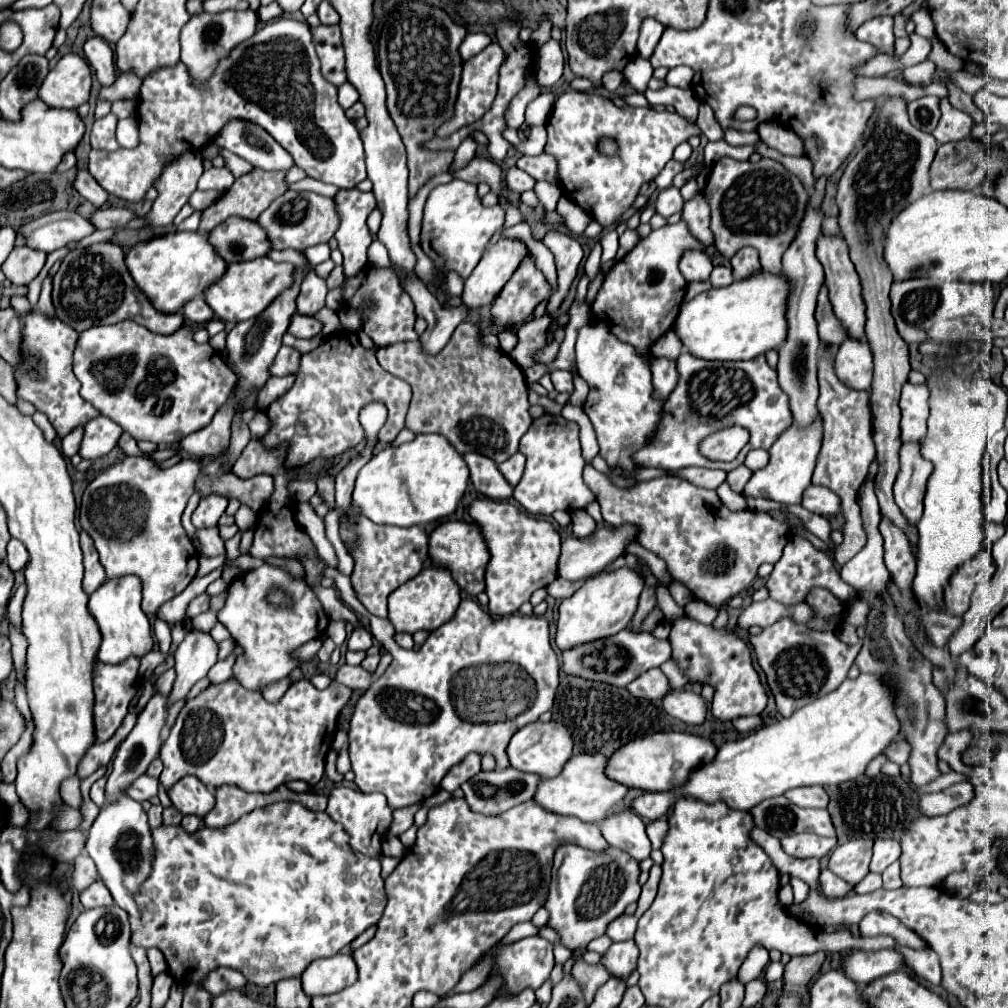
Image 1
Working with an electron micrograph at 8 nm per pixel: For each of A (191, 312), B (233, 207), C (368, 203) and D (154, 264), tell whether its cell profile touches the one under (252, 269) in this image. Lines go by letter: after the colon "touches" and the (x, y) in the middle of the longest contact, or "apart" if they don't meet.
A: touches (209, 305)
B: apart
C: apart
D: touches (217, 281)

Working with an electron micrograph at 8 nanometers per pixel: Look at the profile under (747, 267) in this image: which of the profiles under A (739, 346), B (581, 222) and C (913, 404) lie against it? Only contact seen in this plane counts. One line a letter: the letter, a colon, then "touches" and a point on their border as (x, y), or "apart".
A: touches (748, 274)
B: apart
C: apart

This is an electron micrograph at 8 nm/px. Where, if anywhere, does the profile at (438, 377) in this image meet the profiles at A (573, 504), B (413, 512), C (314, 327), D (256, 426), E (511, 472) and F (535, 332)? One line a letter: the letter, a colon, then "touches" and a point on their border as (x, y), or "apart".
A: touches (524, 434)
B: touches (445, 438)
C: apart
D: apart
E: touches (508, 458)
F: touches (514, 362)

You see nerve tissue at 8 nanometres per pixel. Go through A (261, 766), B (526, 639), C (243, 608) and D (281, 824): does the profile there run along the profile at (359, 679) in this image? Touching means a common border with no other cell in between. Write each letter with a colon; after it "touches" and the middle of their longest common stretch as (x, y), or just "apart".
A: touches (342, 684)
B: touches (370, 687)
C: apart
D: apart

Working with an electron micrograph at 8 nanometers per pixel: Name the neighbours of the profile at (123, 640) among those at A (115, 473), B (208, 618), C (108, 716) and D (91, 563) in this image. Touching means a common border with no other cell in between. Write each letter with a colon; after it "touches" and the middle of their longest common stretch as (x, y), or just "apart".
A: touches (141, 588)
B: apart
C: touches (118, 662)
D: touches (99, 587)

